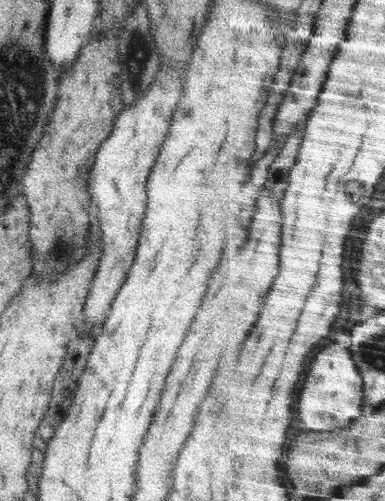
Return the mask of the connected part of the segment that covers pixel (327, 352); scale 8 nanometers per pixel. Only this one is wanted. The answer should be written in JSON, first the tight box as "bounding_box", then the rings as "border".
{"bounding_box":[295,344,366,432],"border":[[[343,344],[331,345],[316,355],[310,365],[308,376],[302,385],[298,409],[300,423],[303,427],[295,427],[299,432],[335,431],[337,428],[348,428],[365,413],[366,407],[366,380],[358,362],[354,360],[354,352]]]}

